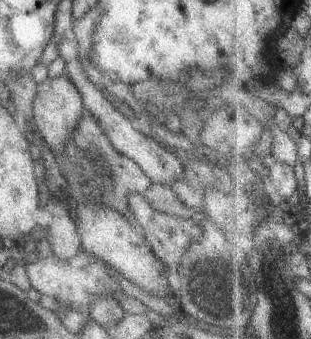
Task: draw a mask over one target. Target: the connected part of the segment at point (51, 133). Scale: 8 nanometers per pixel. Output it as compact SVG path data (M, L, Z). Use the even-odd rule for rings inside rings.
M62 74L59 78L46 78L43 82L35 85L35 96L32 100L33 128L39 132L43 142L48 146L47 150L55 158L66 143L66 139L74 132L82 115L81 99L77 94L72 82Z

